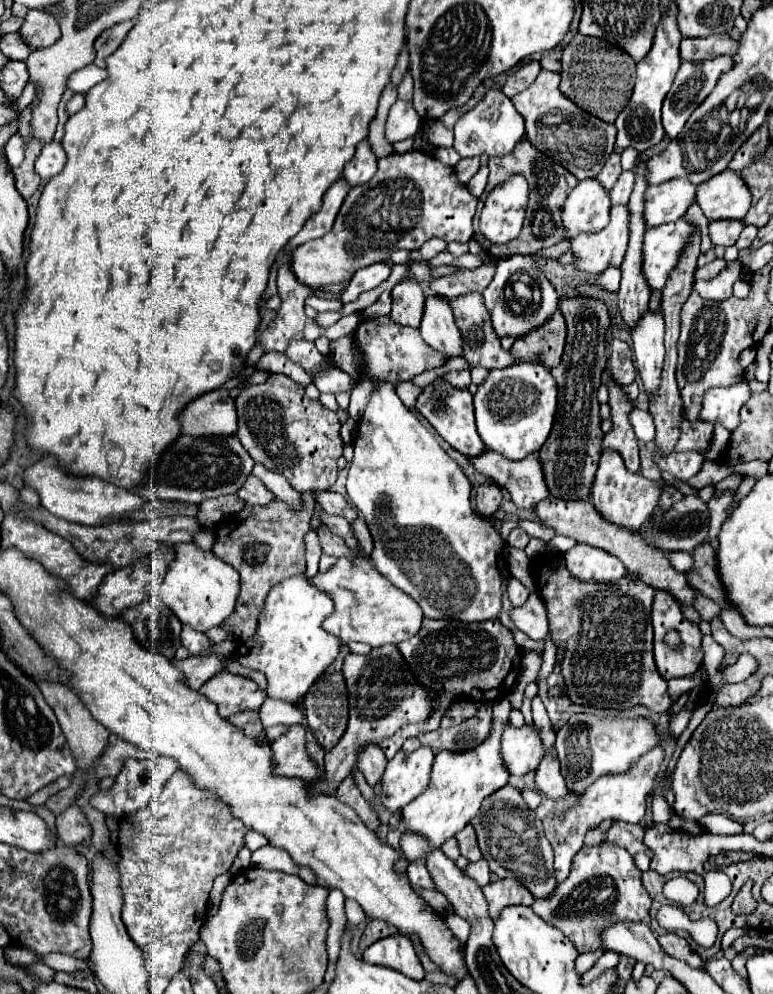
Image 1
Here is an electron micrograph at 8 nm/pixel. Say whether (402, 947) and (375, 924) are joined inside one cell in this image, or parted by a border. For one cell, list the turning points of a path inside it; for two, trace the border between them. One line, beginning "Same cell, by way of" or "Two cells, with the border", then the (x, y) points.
Two cells, with the border (362, 953), (368, 947), (370, 947), (370, 945), (377, 943), (380, 939), (391, 937), (392, 935), (396, 935), (396, 933), (399, 932)

